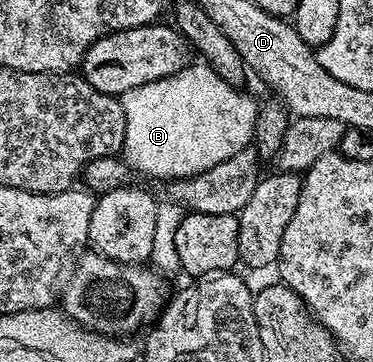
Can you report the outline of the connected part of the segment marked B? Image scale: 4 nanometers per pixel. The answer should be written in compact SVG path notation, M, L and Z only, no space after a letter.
M206 63L199 64L187 64L174 75L120 94L120 106L126 115L122 157L137 174L161 177L162 182L169 183L177 178L196 176L253 144L258 101L247 97L243 88L230 84Z

